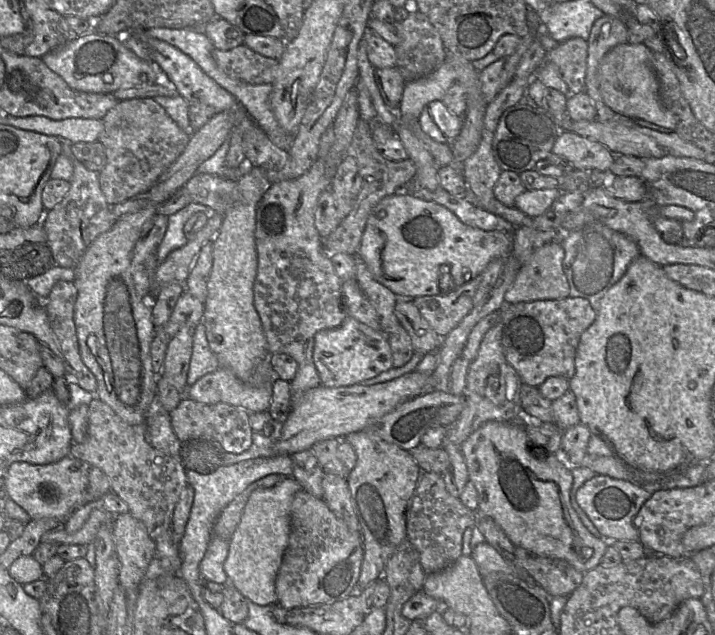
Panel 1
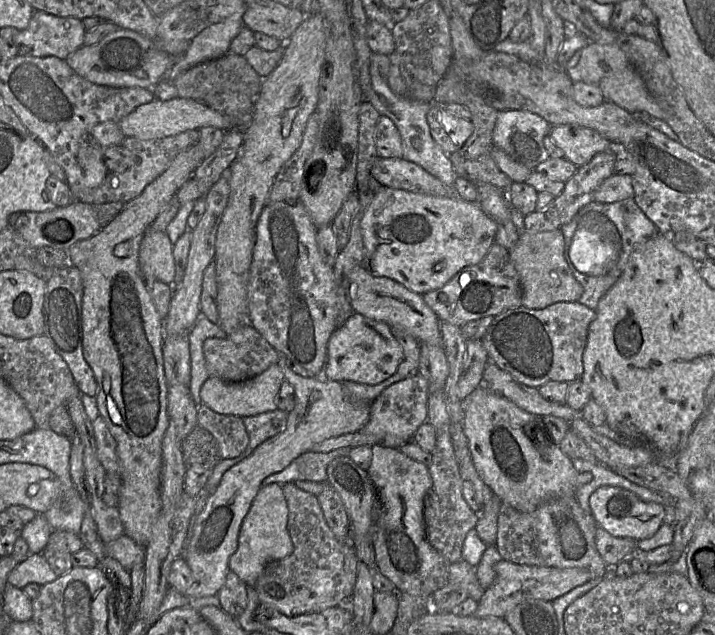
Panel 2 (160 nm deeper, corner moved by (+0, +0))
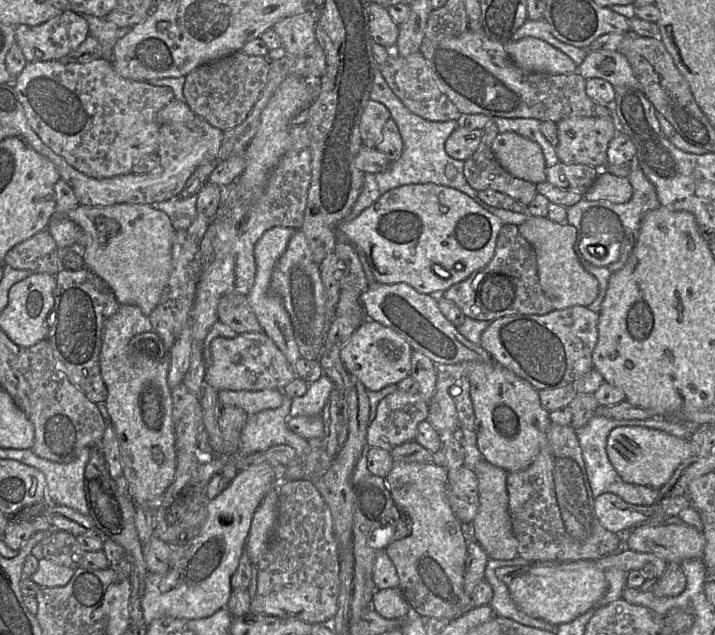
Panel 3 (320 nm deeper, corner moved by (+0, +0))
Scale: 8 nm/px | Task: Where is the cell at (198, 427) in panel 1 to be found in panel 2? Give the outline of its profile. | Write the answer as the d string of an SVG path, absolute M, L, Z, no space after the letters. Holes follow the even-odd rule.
M201 404L197 409L197 425L215 438L222 460L236 458L247 448L249 434L238 416L220 414Z

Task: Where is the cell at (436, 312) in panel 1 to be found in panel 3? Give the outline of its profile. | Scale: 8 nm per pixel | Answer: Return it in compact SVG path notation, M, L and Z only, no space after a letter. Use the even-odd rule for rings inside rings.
M514 224L502 225L494 256L485 267L451 286L441 296L454 302L465 317L474 320L492 322L508 315L545 315L553 311L539 283L535 251Z

